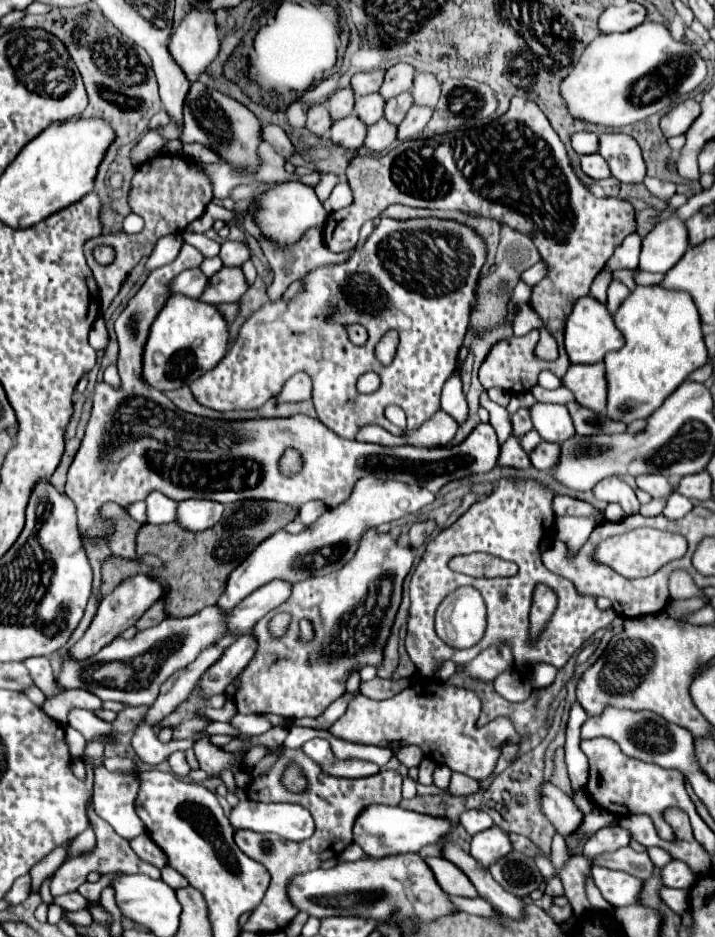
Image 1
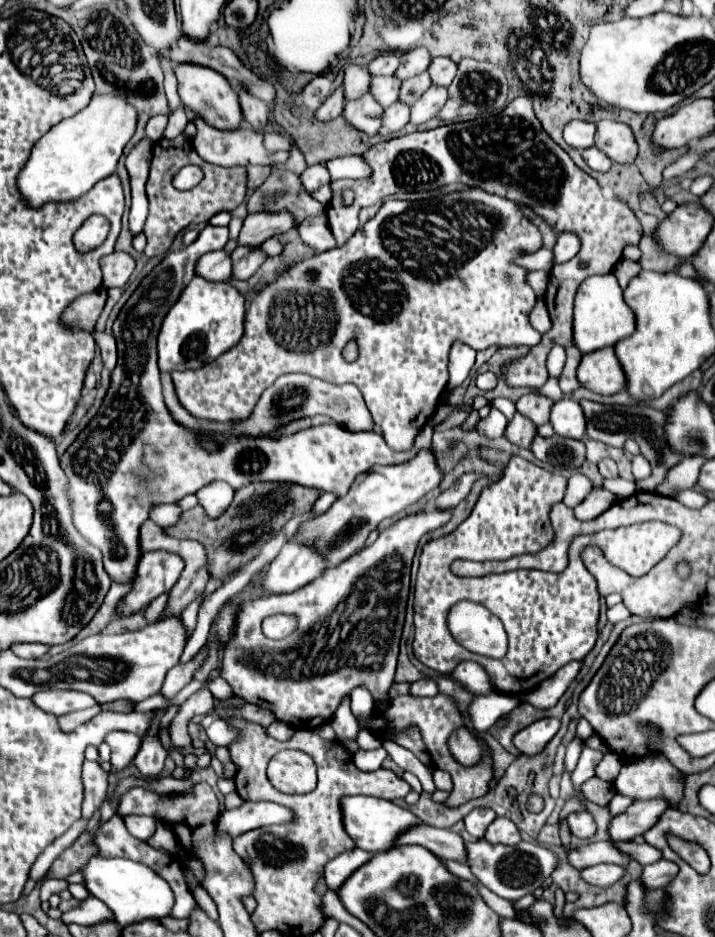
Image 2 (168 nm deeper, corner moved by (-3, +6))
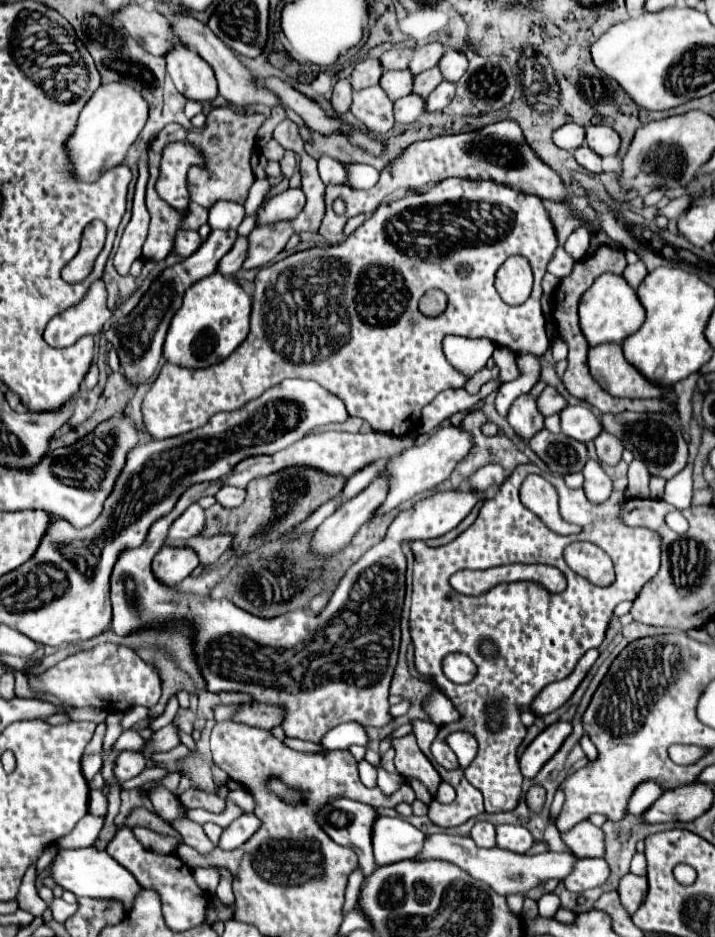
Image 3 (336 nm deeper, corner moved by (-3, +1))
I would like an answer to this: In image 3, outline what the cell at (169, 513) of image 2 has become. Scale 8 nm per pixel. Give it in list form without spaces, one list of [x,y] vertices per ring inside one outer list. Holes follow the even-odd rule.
[[[193,503],[191,507],[187,507],[183,511],[181,517],[177,517],[173,521],[173,525],[169,527],[169,539],[189,539],[189,537],[195,537],[201,529],[203,529],[203,509]]]

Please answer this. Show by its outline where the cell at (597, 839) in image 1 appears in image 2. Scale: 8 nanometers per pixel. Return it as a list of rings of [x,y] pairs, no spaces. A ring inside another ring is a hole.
[[[663,798],[635,800],[623,814],[613,818],[609,826],[611,840],[633,840],[647,832],[647,828],[651,828],[667,808],[671,808],[671,802]]]

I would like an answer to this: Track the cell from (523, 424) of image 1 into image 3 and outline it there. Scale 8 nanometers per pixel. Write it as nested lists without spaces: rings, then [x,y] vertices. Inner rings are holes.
[[[545,387],[543,389],[543,393],[537,397],[537,405],[539,405],[539,411],[545,415],[545,417],[549,417],[549,415],[553,415],[553,413],[559,413],[567,403],[565,403],[565,399],[553,389],[553,387]]]

